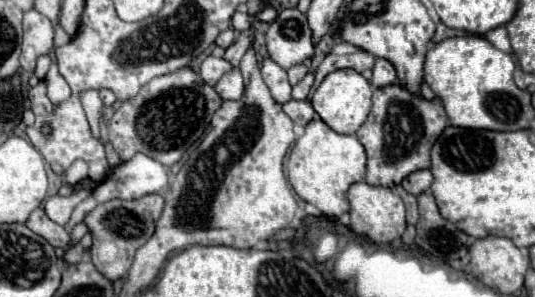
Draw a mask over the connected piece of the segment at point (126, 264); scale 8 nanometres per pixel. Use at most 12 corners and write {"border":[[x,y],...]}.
{"border":[[161,194],[87,214],[91,260],[117,280],[153,236]]}

